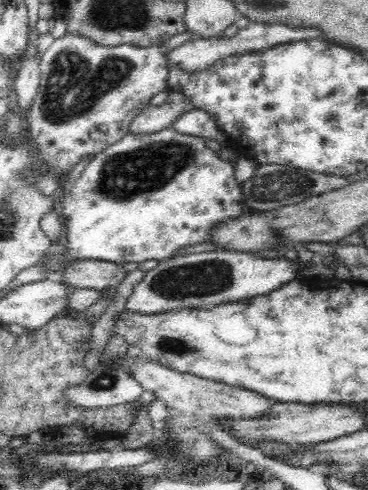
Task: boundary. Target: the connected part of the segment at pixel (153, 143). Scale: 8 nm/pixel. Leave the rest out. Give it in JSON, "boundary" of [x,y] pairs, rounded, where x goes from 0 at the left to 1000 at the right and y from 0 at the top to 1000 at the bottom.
{"boundary":[[[470,259],[435,265],[418,271],[386,271],[364,273],[348,271],[296,296],[288,304],[280,304],[272,312],[264,312],[223,357],[207,367],[193,369],[179,386],[166,394],[174,400],[168,406],[168,443],[174,443],[171,455],[179,455],[179,524],[158,537],[147,537],[136,545],[136,557],[158,557],[163,549],[174,549],[179,541],[193,539],[196,533],[255,529],[255,533],[304,535],[313,539],[353,537],[386,537],[386,533],[408,533],[408,529],[424,529],[438,535],[440,531],[457,531],[467,527],[467,520],[489,508],[489,504],[505,504],[505,500],[527,500],[527,496],[565,494],[565,471],[582,459],[598,457],[598,451],[625,447],[625,443],[652,443],[663,435],[663,414],[658,414],[658,384],[649,369],[639,363],[639,341],[633,331],[614,331],[587,314],[587,302],[576,302],[565,288],[554,282],[484,271]]]}

